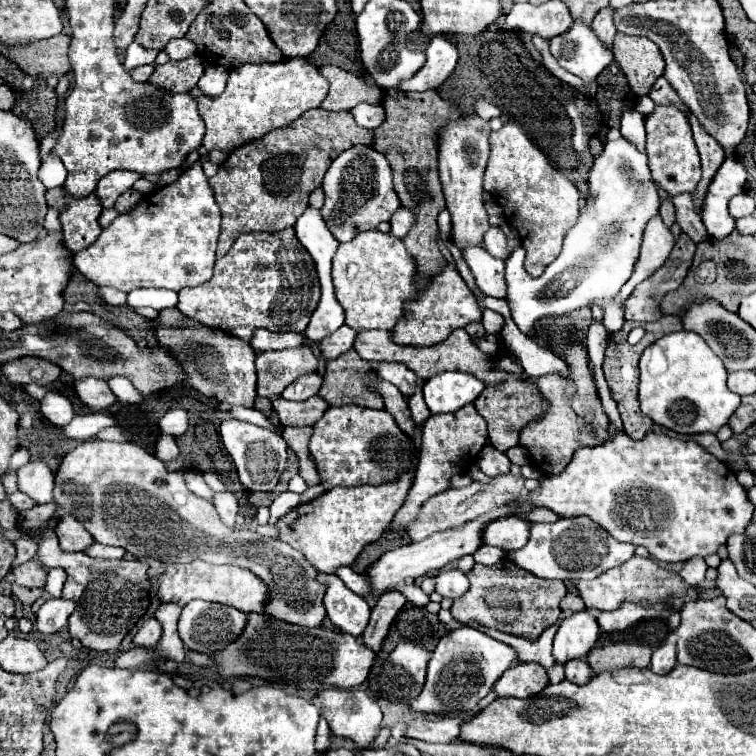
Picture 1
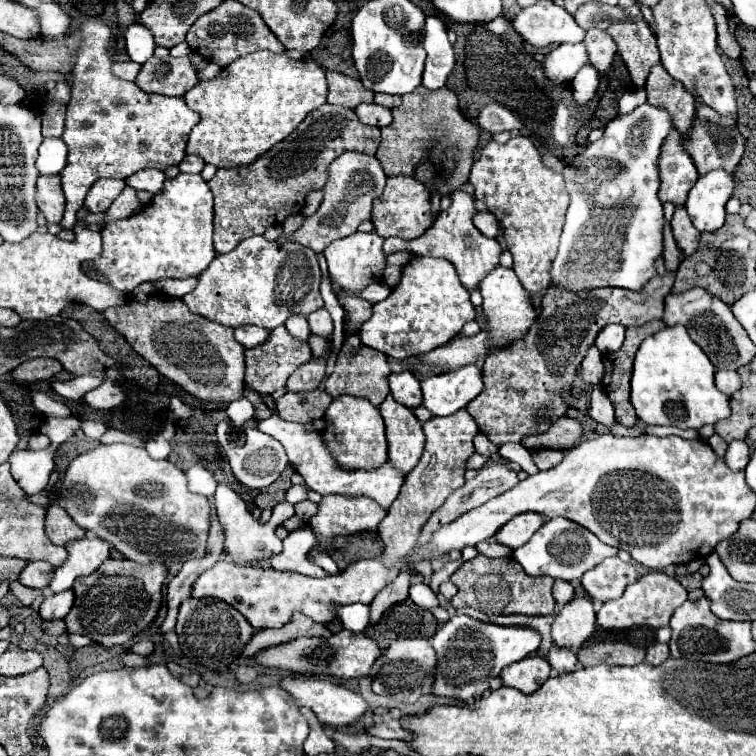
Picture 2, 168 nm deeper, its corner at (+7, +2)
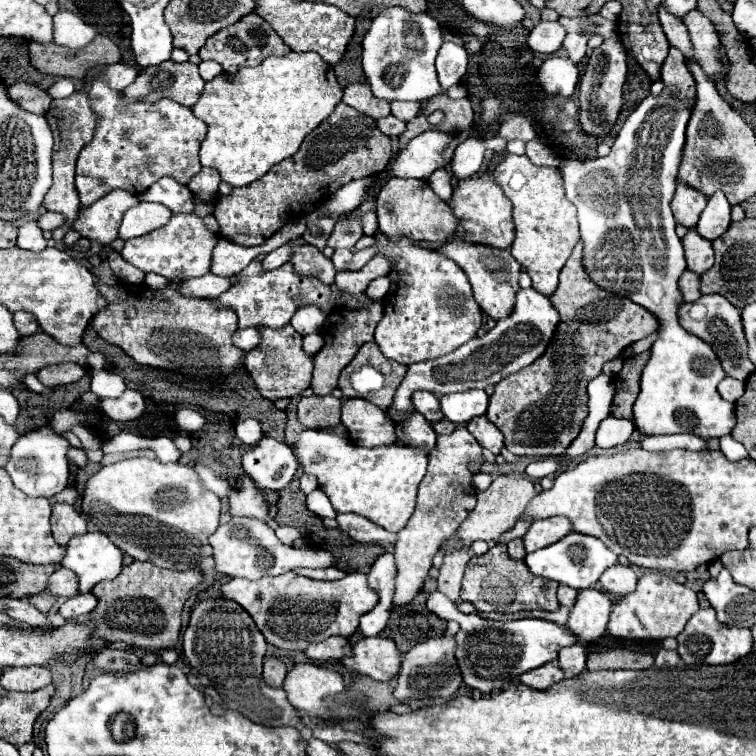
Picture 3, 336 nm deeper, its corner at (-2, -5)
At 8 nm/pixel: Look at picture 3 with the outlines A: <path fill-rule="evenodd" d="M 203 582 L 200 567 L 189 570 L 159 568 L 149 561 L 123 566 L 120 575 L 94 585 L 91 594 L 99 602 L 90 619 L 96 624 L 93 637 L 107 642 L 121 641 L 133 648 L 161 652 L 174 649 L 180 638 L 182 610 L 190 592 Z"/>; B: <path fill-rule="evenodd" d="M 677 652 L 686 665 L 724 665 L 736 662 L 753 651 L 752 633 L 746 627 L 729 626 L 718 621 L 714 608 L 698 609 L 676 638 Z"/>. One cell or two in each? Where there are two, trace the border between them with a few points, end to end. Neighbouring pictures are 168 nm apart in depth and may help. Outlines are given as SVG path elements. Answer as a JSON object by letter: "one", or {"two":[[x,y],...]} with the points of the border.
{"A":"one","B":"one"}

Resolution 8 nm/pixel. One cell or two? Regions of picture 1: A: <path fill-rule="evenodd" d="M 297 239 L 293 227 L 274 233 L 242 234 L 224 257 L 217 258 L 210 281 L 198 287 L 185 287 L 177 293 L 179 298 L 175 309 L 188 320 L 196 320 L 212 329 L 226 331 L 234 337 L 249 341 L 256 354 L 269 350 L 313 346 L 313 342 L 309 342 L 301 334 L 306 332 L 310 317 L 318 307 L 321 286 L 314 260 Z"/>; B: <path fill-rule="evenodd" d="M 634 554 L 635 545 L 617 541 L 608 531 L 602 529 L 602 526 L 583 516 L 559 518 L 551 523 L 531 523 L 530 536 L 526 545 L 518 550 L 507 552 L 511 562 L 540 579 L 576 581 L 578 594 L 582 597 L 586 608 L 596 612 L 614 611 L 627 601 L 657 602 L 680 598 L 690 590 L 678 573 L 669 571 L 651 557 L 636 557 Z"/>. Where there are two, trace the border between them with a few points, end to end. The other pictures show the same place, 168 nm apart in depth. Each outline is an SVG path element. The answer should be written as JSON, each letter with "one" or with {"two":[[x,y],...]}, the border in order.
{"A":{"two":[[300,334],[295,331],[273,331],[261,327],[252,335],[250,341]]},"B":{"two":[[634,556],[591,579],[578,579],[576,581]]}}

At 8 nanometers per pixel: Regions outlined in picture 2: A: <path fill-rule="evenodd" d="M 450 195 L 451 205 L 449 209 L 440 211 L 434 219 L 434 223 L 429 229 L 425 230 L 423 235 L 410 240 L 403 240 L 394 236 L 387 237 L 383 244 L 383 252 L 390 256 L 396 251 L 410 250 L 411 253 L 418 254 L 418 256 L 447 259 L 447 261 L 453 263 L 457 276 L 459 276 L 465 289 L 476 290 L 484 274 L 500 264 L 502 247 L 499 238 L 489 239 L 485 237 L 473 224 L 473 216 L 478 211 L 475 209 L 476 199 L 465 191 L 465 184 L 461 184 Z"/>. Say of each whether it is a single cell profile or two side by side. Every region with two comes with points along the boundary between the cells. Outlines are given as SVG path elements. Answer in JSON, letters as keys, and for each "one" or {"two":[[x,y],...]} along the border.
{"A":"one"}

